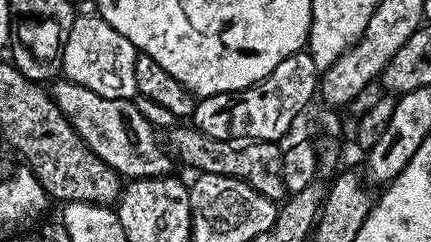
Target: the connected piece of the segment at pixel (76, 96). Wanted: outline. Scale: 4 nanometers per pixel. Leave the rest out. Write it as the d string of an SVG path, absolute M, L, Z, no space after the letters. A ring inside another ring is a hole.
M63 77L51 84L50 94L78 137L125 180L162 179L173 174L173 156L166 150L161 136L160 139L156 136L157 128L138 113L133 100L102 97L102 93L94 93L94 89L80 87Z

